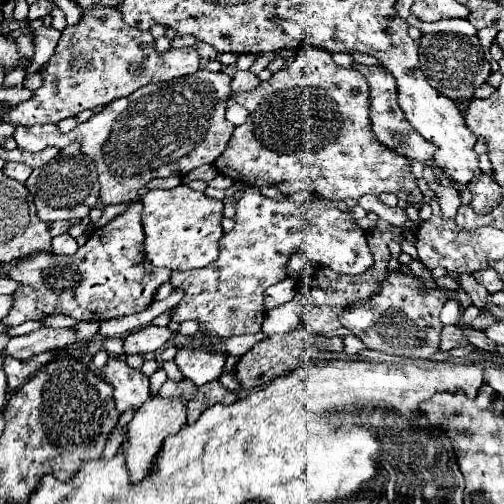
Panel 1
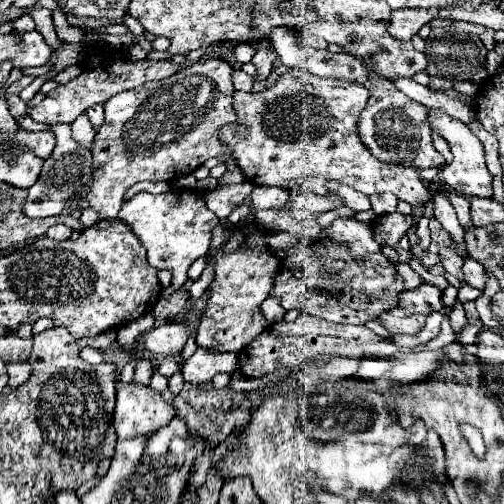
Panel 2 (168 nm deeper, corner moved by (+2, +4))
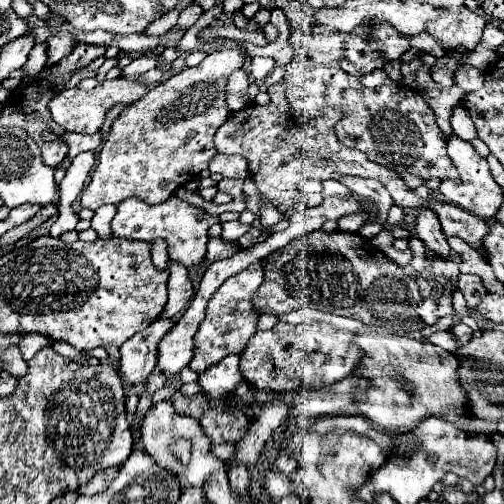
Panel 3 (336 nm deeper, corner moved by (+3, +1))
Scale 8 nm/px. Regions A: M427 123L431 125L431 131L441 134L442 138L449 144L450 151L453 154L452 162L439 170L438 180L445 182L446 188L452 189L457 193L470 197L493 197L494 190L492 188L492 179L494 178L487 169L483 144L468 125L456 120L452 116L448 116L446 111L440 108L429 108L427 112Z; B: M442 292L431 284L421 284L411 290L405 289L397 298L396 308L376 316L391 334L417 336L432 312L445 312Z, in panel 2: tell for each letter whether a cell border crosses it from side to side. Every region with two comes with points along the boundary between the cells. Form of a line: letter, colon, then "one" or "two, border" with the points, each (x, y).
A: one
B: one

